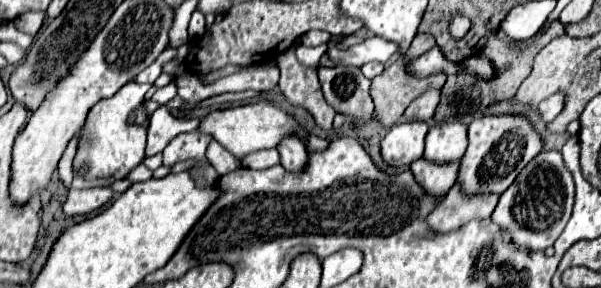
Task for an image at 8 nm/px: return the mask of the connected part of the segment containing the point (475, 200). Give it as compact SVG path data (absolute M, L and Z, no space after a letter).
M454 183L446 199L428 217L428 223L432 223L432 229L436 231L444 231L444 233L454 231L460 225L466 225L470 219L490 217L498 199L500 195L494 195L494 193L464 195L460 191L460 183Z

